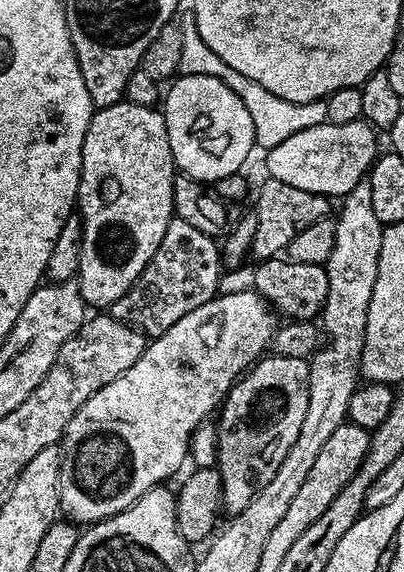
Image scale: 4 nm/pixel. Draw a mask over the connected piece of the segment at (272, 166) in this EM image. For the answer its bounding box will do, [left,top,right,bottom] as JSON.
[264,120,378,200]

